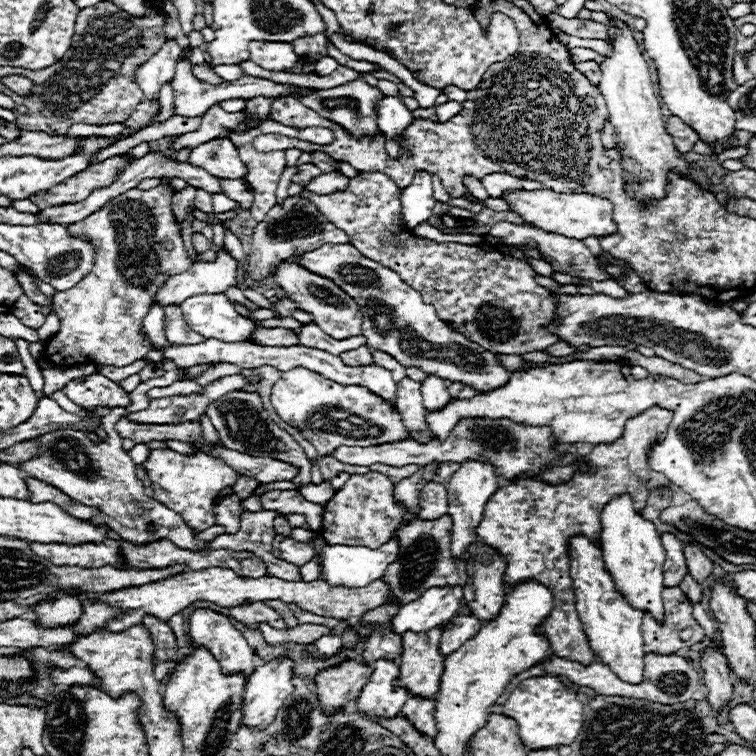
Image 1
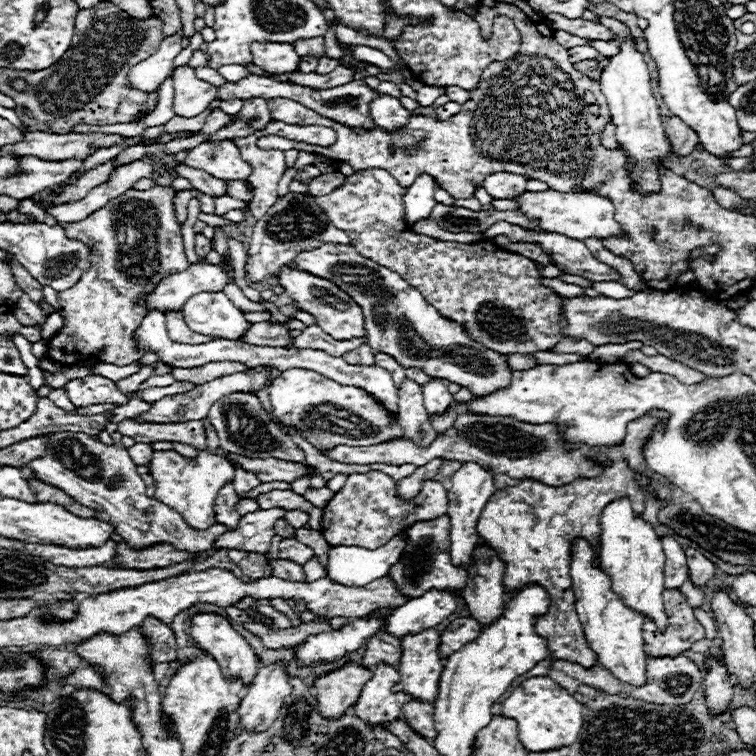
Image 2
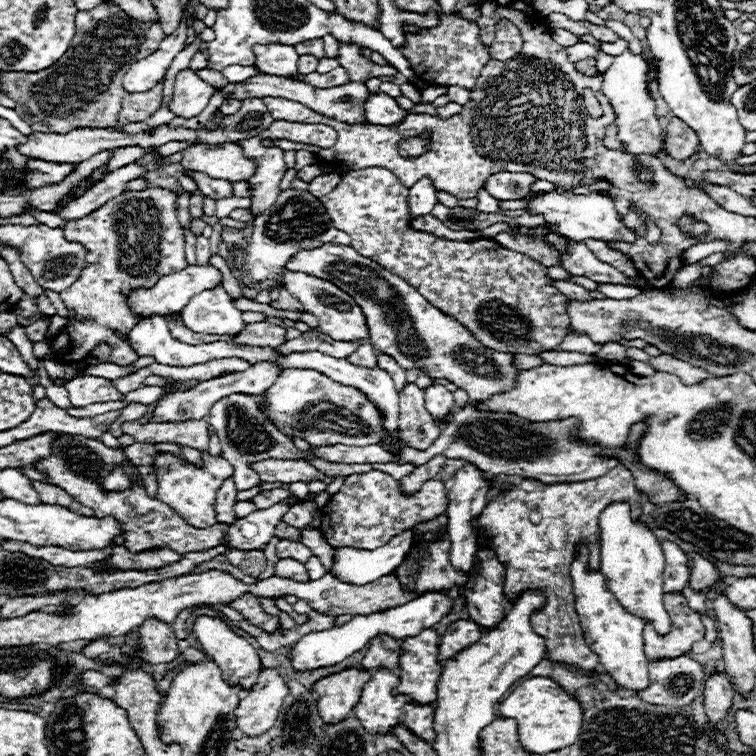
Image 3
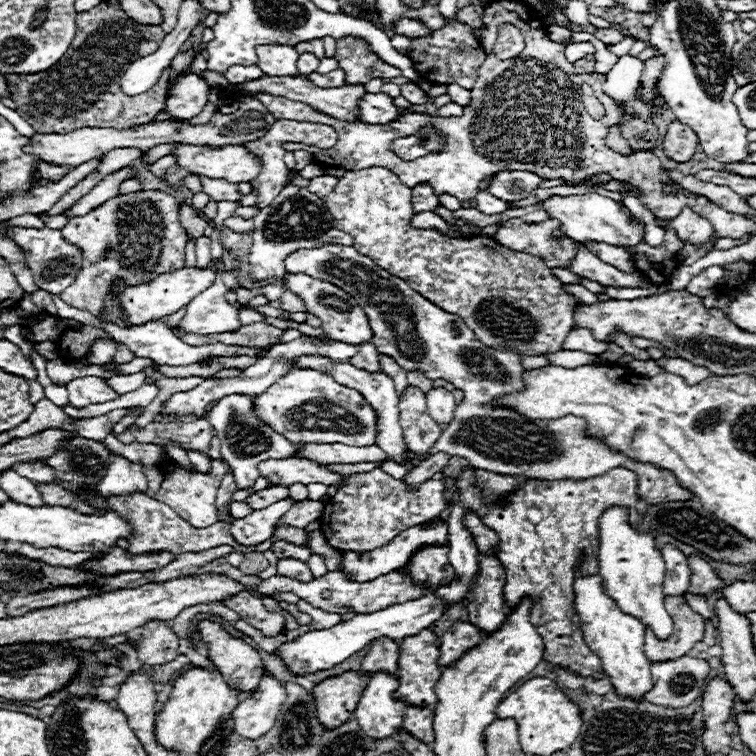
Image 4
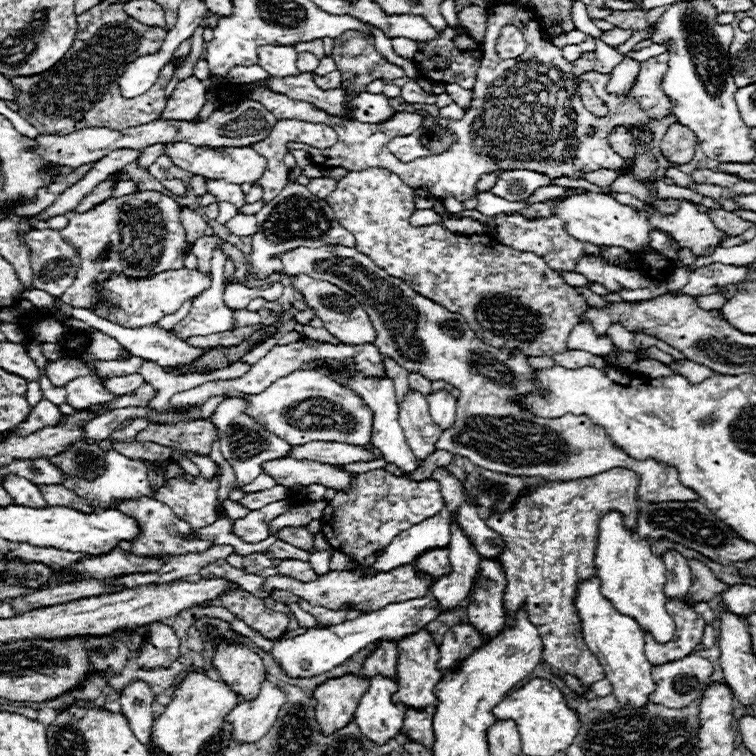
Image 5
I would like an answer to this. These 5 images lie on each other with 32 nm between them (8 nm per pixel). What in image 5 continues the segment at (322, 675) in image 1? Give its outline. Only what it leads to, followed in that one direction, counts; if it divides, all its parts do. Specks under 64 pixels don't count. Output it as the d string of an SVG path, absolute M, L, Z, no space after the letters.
M352 674L326 680L314 690L316 720L322 734L330 736L352 722L360 698L368 690L368 680Z

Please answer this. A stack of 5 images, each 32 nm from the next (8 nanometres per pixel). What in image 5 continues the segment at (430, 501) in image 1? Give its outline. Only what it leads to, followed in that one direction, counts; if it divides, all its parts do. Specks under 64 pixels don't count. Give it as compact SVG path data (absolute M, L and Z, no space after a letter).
M372 470L358 474L352 490L348 494L338 492L328 504L330 506L324 508L324 516L320 518L326 542L338 552L370 566L376 562L376 552L384 550L394 536L438 514L444 508L444 498L438 482L434 480L412 482L406 476L394 476L386 470Z

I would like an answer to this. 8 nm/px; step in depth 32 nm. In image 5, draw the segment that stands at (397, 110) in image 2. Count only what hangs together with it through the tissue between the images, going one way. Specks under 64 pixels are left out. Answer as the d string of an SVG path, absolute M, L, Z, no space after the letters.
M364 92L364 94L356 96L350 106L350 118L368 122L368 124L382 122L382 120L390 118L392 114L394 114L394 110L388 106L388 98L384 94Z

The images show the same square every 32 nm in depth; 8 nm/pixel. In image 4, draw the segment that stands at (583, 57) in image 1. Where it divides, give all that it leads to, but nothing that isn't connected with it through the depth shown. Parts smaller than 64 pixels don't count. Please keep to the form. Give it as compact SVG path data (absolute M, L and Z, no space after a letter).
M580 42L580 44L568 44L568 46L564 48L564 54L566 54L566 58L568 58L570 62L576 62L576 60L584 58L586 54L594 54L594 46L592 46L592 42Z

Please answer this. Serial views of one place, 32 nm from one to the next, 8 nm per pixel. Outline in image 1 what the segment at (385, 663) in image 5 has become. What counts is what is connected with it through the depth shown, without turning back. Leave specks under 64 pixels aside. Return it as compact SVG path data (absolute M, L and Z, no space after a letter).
M386 604L380 608L374 608L362 616L362 622L376 622L378 628L370 634L370 638L364 640L364 652L362 662L372 666L372 662L386 658L386 660L398 660L402 654L402 636L394 634L390 630L390 618L398 612L398 606L402 604Z

